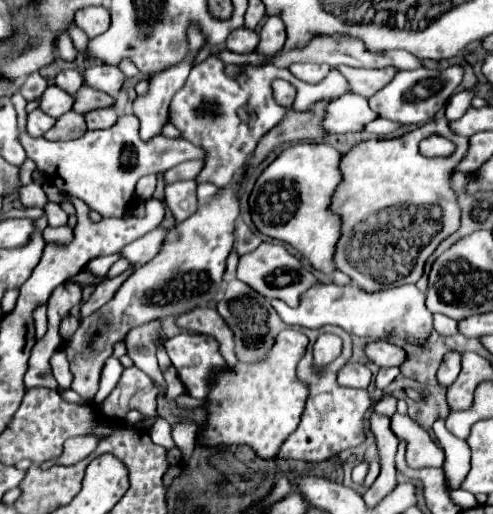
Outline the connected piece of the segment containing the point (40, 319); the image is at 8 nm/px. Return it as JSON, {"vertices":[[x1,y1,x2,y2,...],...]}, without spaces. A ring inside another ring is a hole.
{"vertices":[[44,304,41,308,37,308,37,310,33,312,33,318,35,320,35,334,38,340,43,337,43,334,45,334,45,328,47,328,46,311,47,305]]}

